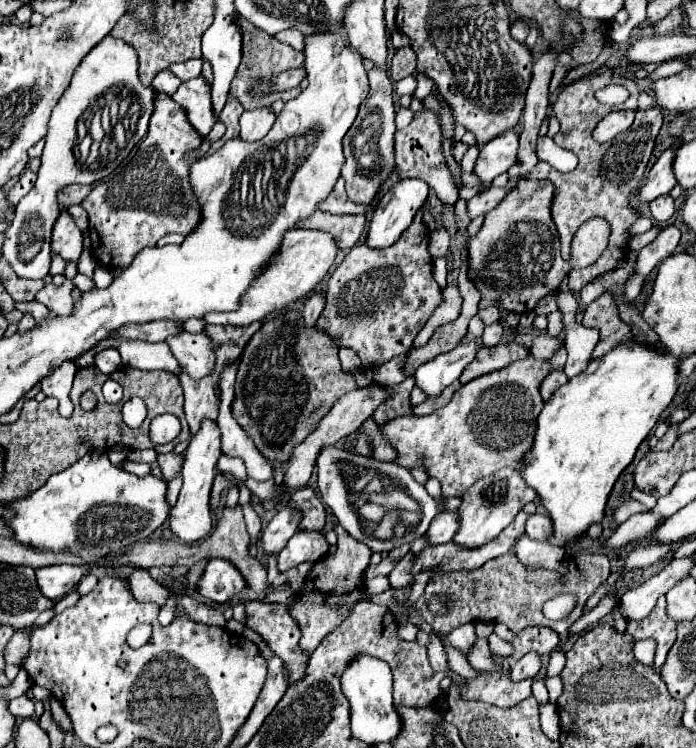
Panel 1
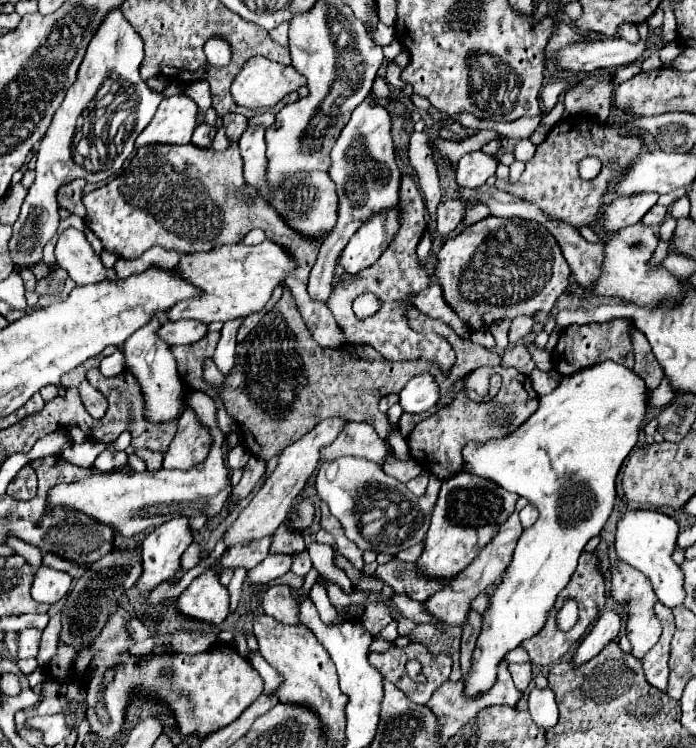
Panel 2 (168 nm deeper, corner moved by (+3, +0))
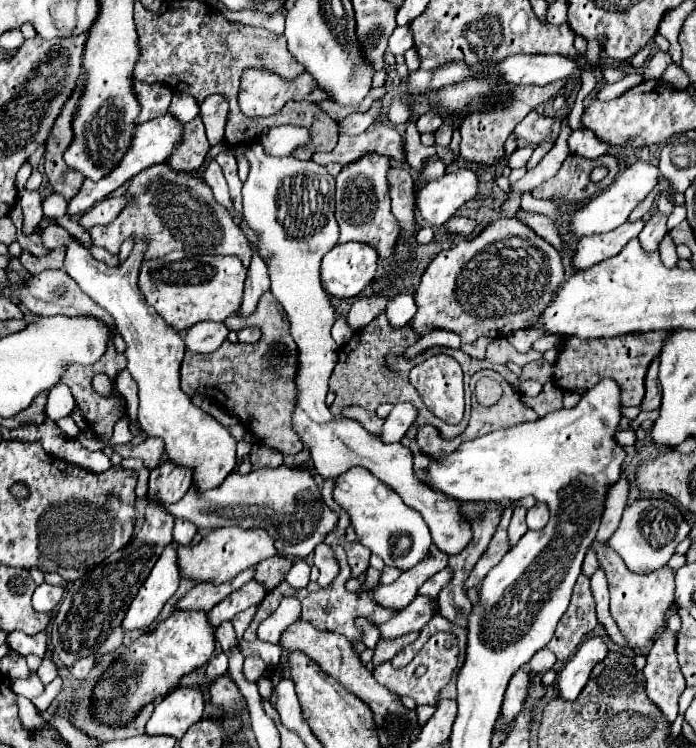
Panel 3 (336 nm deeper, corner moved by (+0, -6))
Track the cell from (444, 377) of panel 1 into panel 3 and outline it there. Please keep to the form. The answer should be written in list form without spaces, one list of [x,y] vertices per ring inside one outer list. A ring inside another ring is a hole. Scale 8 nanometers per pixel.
[[[397,403],[393,407],[393,411],[389,413],[389,417],[385,419],[385,425],[383,425],[383,431],[381,431],[381,439],[385,443],[395,443],[399,441],[405,431],[417,421],[417,409],[415,405],[411,403]]]

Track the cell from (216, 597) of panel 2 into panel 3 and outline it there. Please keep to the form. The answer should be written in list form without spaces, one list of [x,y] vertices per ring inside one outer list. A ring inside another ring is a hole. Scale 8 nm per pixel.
[[[175,609],[153,633],[139,637],[123,655],[117,655],[117,663],[95,685],[93,701],[99,721],[105,725],[131,721],[141,707],[171,693],[183,675],[205,665],[213,657],[213,649],[215,629],[209,623],[207,611]]]

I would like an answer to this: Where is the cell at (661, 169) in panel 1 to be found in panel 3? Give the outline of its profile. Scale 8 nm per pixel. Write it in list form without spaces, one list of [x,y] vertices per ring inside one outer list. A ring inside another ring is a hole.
[[[645,219],[625,221],[623,225],[619,225],[617,229],[609,231],[609,233],[583,237],[577,245],[573,265],[577,269],[589,269],[589,267],[597,265],[599,261],[605,261],[605,259],[617,255],[629,239],[633,239],[641,233],[643,227],[645,227]]]

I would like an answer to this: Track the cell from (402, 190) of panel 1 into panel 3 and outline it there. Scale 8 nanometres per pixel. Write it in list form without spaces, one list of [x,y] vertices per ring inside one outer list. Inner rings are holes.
[[[367,243],[335,245],[323,259],[321,283],[337,299],[359,295],[375,277],[377,249]]]

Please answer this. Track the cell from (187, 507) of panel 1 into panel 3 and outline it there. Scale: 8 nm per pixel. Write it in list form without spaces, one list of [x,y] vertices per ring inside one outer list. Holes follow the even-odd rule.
[[[175,543],[165,545],[165,551],[159,555],[159,561],[151,569],[147,581],[139,589],[137,597],[131,601],[131,607],[123,621],[125,631],[151,625],[153,619],[159,615],[161,607],[167,603],[167,599],[177,591],[181,571],[175,547]]]

